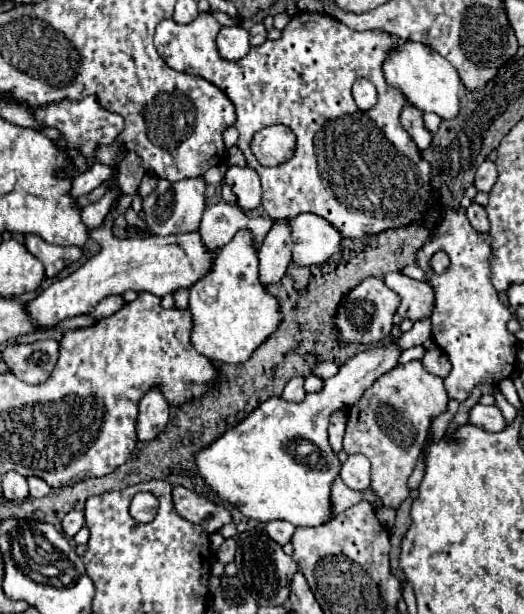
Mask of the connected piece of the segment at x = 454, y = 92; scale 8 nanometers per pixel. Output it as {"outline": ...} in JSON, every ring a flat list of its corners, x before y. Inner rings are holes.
{"outline":[[412,40,402,42,396,48,392,48,392,52,388,52,382,70,384,70,386,82,398,92,402,92,412,106,420,108,422,112,434,112,446,120,458,116,458,110,460,110,458,90,462,84,452,64,436,50]]}

